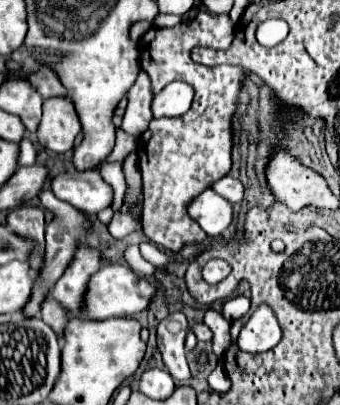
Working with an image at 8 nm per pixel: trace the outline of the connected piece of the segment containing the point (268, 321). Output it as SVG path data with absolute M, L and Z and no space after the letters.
M262 304L243 327L237 345L249 353L261 353L273 349L281 339L281 329L273 310Z

